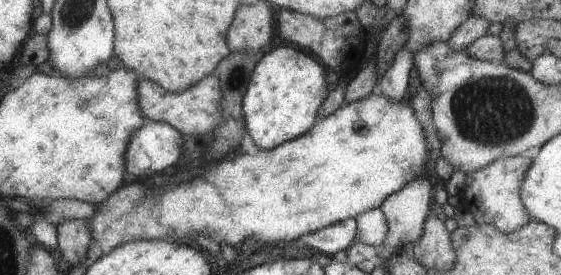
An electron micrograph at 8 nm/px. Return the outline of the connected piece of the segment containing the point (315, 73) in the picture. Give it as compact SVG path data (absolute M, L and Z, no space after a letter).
M289 45L275 47L256 63L244 98L244 124L259 151L273 150L301 138L316 126L319 110L327 100L325 71L317 58Z

